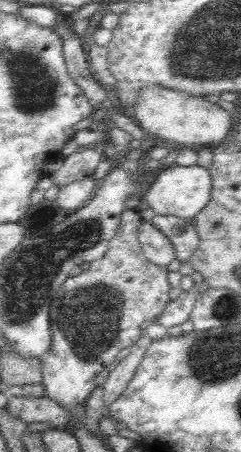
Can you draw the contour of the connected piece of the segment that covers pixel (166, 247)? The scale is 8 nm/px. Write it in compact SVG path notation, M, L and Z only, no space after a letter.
M143 221L138 230L138 238L149 263L169 267L175 260L171 241L150 221Z

